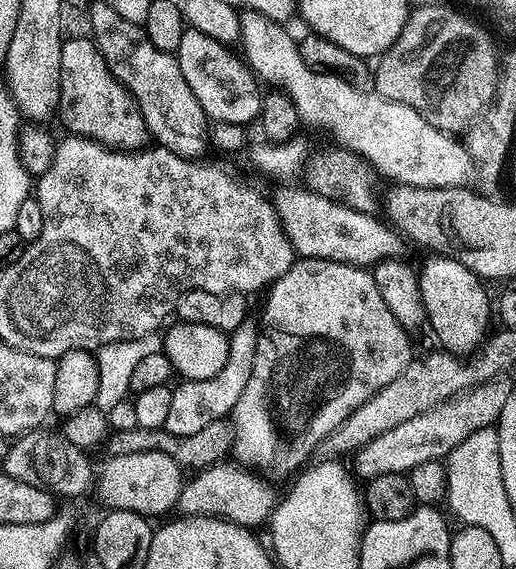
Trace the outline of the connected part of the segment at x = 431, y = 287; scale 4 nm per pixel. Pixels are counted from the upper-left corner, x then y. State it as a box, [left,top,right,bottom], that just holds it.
[418,256,493,356]

